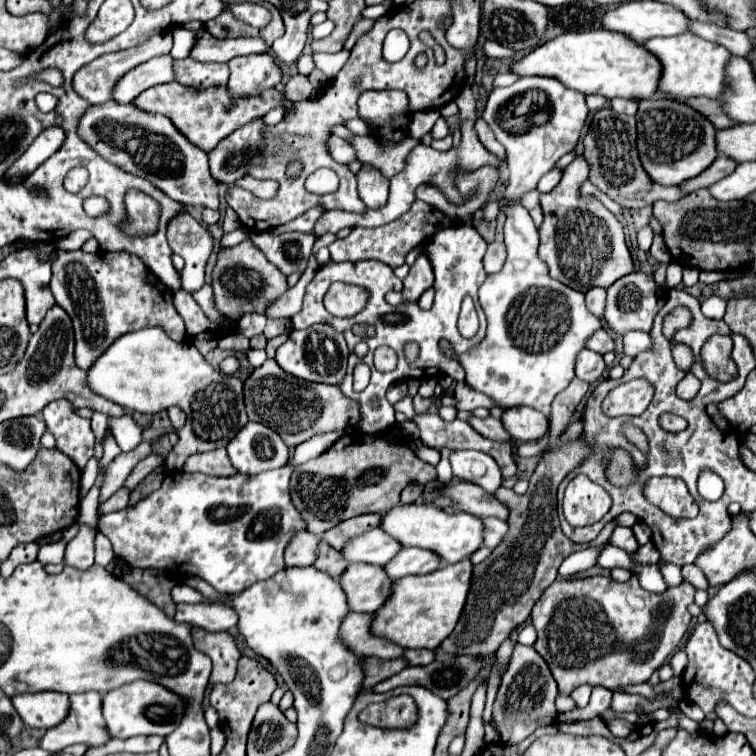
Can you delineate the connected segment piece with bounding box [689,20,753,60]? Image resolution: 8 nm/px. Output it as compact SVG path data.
M693 20L691 26L689 26L689 32L705 38L705 40L711 40L715 44L721 44L725 46L731 54L735 56L741 56L741 58L749 58L751 52L753 52L753 44L751 44L751 38L745 34L745 32L737 32L737 30L731 30L731 28L717 28L713 24L705 24L705 22L699 22L699 20Z

